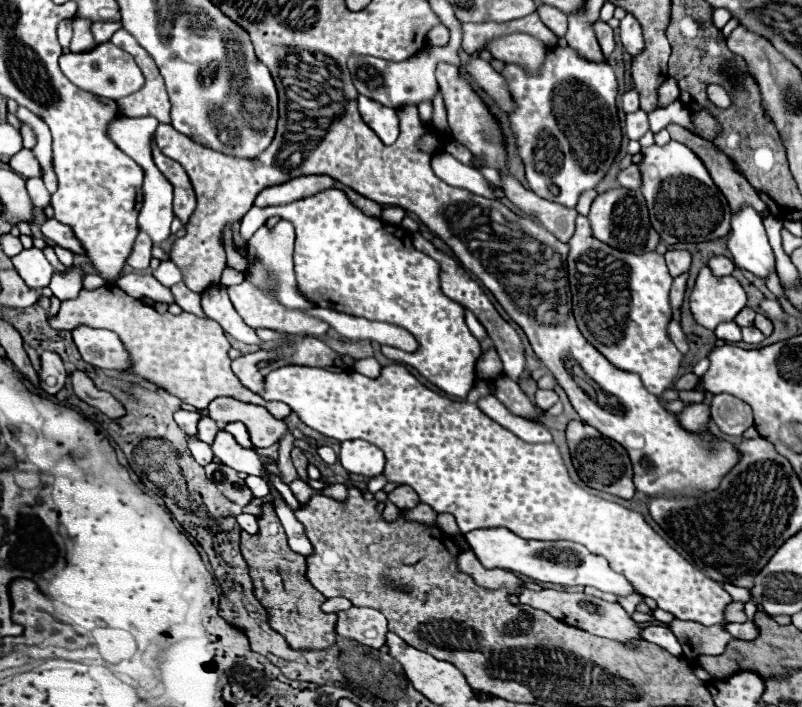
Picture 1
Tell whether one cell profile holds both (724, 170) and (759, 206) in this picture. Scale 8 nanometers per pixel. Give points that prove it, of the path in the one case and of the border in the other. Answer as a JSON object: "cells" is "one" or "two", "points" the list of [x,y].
{"cells":"one","points":[[734,190]]}

